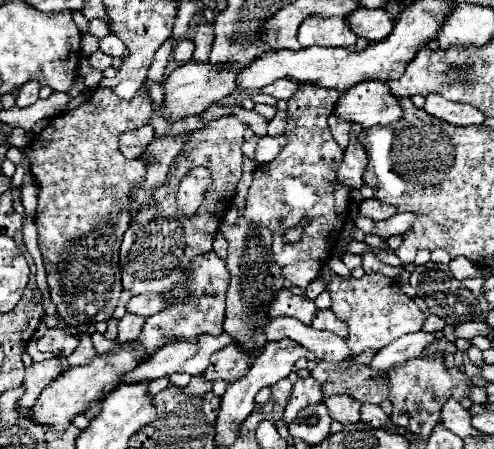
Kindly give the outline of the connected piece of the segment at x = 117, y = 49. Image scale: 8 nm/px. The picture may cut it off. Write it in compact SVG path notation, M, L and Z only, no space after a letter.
M108 35L108 37L100 39L100 49L102 49L106 55L110 55L110 57L120 57L120 59L124 59L124 57L128 55L126 45L124 45L116 35Z

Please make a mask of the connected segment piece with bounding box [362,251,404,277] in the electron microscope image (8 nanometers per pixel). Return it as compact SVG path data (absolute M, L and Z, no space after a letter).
M372 251L362 253L362 269L366 273L382 273L382 275L388 275L388 277L396 277L404 271L404 267L394 267L394 265L382 263Z

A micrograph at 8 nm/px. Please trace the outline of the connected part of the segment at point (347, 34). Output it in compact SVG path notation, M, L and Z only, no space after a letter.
M344 17L328 19L306 19L298 29L298 41L302 47L324 45L324 47L344 47L354 51L356 35L350 31Z

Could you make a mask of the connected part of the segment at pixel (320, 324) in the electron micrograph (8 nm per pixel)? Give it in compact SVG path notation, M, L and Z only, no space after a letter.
M324 309L324 311L316 311L314 315L314 321L312 321L312 327L316 329L328 329L340 337L346 339L346 331L348 331L348 325L344 321L340 321L332 309Z

